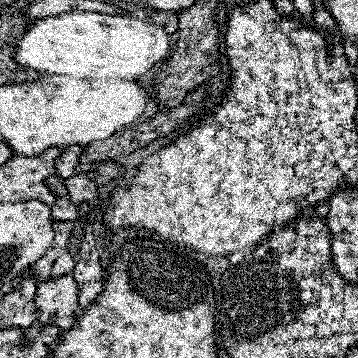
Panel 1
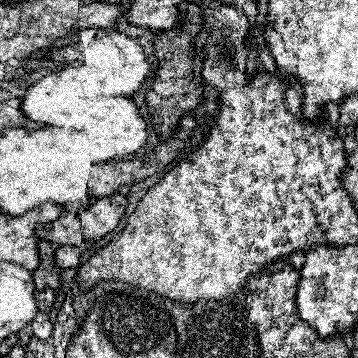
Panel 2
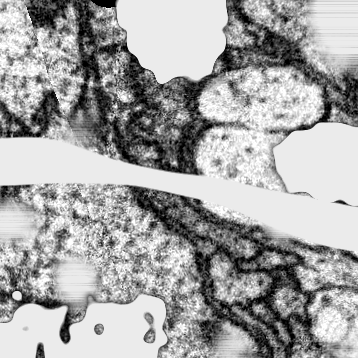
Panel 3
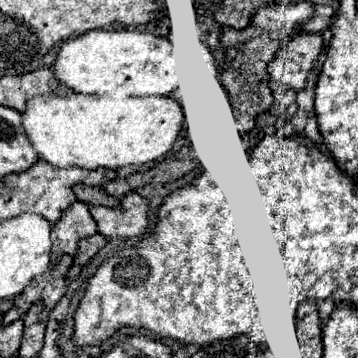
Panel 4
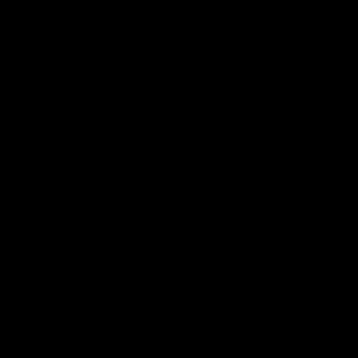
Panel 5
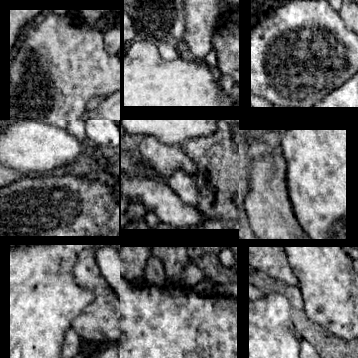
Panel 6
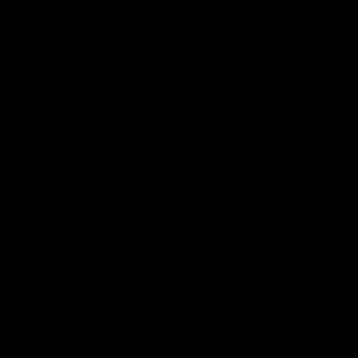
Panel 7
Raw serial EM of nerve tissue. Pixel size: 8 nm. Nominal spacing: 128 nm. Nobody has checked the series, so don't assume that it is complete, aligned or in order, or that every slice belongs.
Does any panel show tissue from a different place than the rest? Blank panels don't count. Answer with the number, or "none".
6

